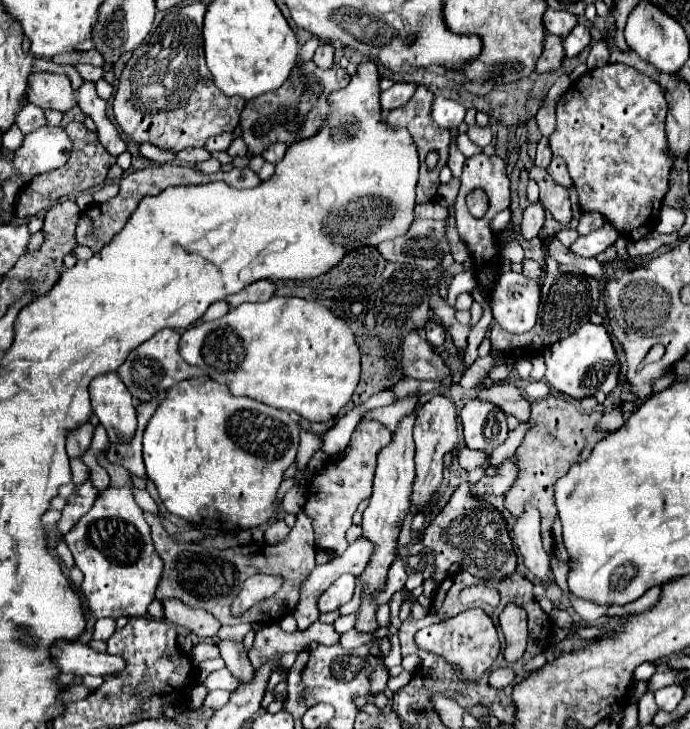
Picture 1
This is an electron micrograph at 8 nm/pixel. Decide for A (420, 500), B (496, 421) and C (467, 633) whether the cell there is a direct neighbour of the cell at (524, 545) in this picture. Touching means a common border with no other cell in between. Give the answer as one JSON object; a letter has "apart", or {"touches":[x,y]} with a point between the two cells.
{"A":"apart","B":"apart","C":"apart"}

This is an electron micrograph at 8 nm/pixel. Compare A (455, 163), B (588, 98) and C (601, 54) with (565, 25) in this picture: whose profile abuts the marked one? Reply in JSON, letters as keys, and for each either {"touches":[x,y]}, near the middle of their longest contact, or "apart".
{"A":"apart","B":"apart","C":"apart"}

